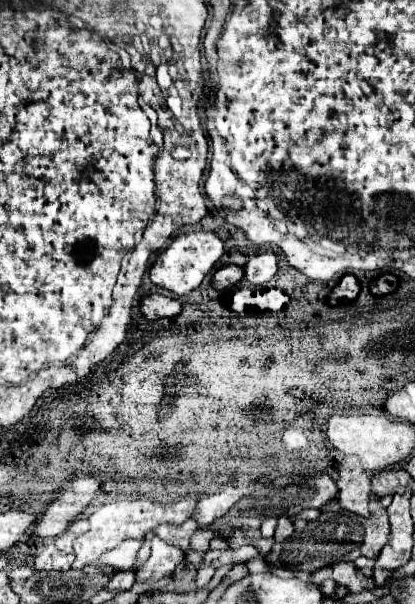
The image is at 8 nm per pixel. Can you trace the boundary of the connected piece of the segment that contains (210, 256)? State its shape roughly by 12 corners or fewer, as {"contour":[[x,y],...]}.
{"contour":[[209,230],[179,234],[149,270],[179,296],[225,252]]}

